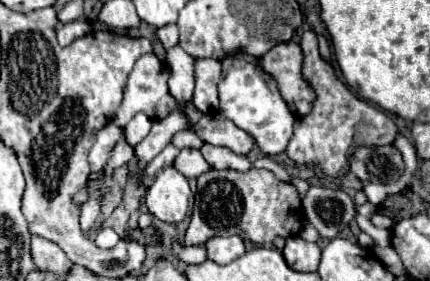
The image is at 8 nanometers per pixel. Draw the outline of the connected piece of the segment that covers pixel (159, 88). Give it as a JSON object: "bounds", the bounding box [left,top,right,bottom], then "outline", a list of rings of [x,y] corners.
{"bounds":[112,52,180,126],"outline":[[[154,52],[140,56],[138,62],[136,62],[136,66],[134,66],[134,70],[132,70],[130,76],[128,76],[128,84],[126,84],[126,88],[124,88],[124,100],[122,100],[120,108],[116,110],[112,122],[116,122],[116,126],[126,126],[138,112],[148,114],[152,120],[160,120],[160,118],[168,116],[170,110],[178,108],[180,104],[170,96],[168,86],[166,86],[166,80],[168,80],[168,70],[166,70],[166,66],[156,58]]]}

